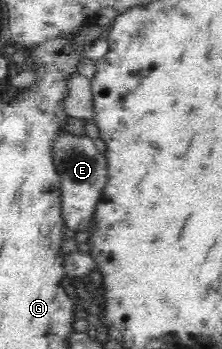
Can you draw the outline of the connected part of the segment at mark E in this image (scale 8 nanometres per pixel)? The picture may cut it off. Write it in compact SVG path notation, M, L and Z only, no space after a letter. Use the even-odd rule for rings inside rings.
M63 134L54 143L54 163L62 176L63 187L63 220L66 227L74 232L86 231L94 220L95 209L102 199L107 185L108 171L106 157L95 148L94 140L87 136Z

